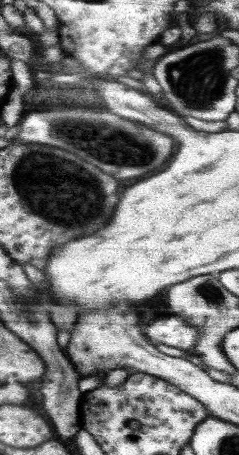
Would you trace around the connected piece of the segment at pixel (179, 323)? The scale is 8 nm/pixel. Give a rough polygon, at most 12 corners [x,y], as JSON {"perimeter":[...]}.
{"perimeter":[[180,315],[160,317],[142,328],[154,344],[191,351],[199,329]]}

